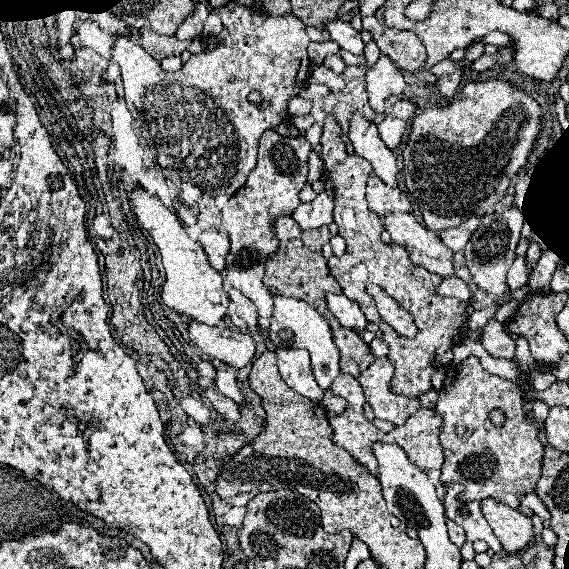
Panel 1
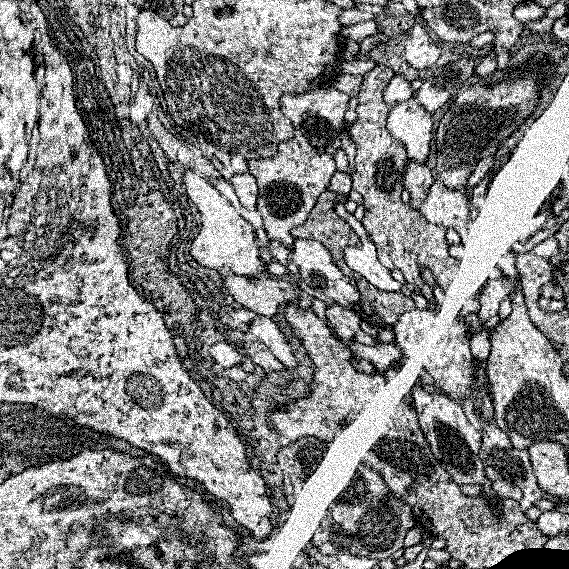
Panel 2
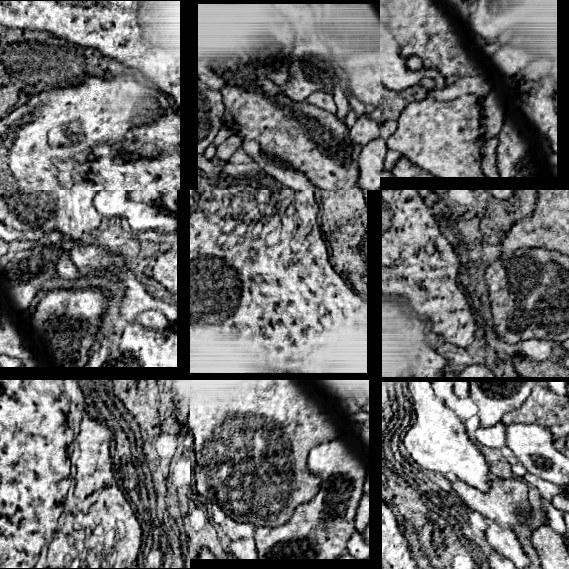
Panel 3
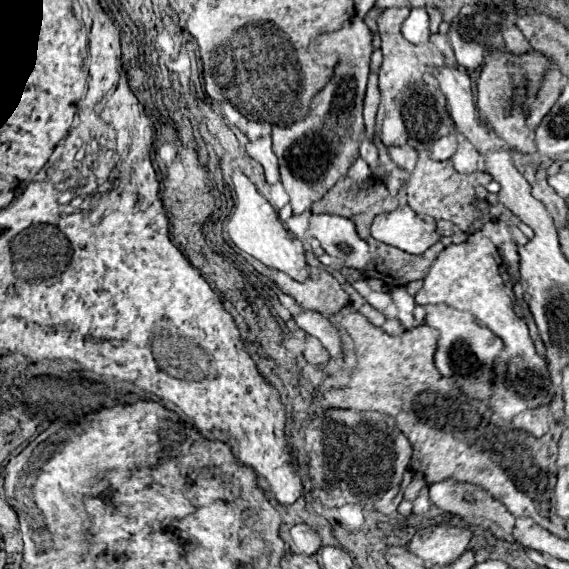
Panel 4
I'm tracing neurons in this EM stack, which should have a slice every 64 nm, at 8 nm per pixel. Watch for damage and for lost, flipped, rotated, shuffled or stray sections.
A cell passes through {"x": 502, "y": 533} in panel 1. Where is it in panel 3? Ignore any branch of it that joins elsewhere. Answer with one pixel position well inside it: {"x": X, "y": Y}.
{"x": 372, "y": 72}

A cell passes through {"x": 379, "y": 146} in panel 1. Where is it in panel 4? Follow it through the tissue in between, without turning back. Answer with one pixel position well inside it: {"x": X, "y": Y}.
{"x": 456, "y": 84}

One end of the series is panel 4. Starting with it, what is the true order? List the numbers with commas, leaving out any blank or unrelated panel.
4, 3, 2, 1

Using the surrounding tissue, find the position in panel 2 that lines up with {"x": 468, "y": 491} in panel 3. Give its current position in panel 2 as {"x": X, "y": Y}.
{"x": 245, "y": 291}

